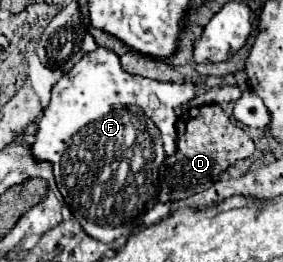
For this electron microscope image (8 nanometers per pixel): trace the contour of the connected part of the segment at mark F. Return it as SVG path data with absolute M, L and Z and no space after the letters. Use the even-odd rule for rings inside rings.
M97 48L95 52L85 54L55 86L49 98L49 104L43 108L37 118L37 132L31 144L31 156L35 162L49 162L57 188L73 212L75 220L89 232L93 238L103 242L113 242L129 230L141 226L141 216L155 206L159 194L159 162L177 150L177 116L175 108L193 100L195 86L191 82L155 82L143 76L127 74L121 68L119 56L107 48Z

